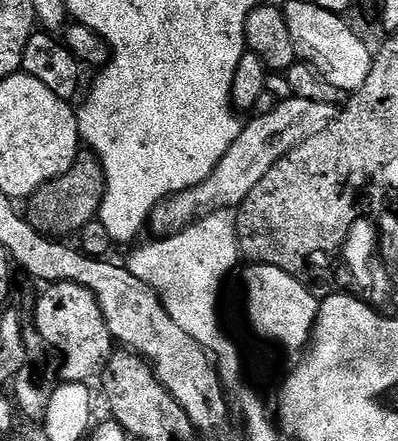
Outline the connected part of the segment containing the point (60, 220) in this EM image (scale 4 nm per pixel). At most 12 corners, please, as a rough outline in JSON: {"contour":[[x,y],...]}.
{"contour":[[82,151],[26,201],[49,237],[77,234],[107,191],[100,159]]}

